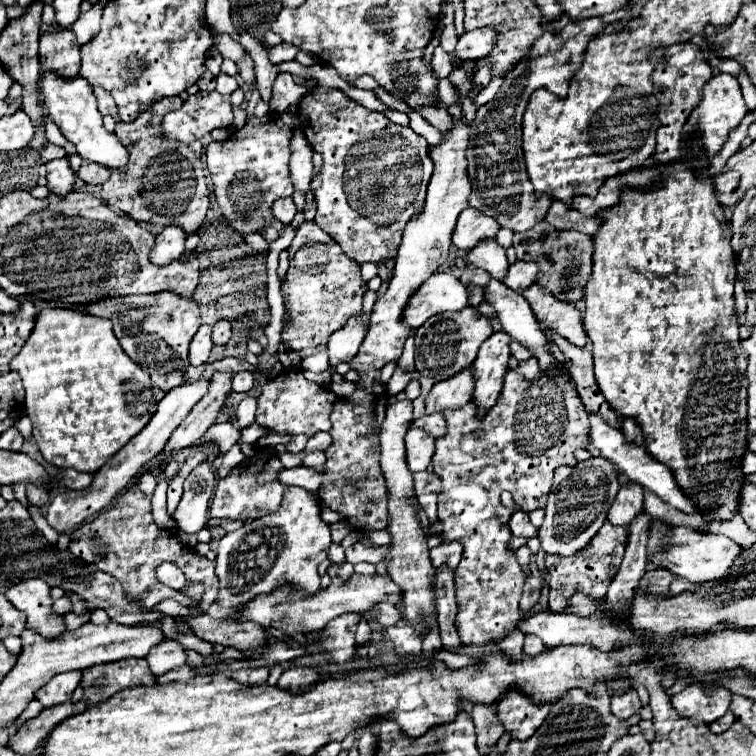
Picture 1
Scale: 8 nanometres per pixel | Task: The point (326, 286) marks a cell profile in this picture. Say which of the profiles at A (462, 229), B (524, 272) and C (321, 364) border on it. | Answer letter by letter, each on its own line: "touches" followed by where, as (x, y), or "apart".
A: apart
B: apart
C: touches (314, 354)

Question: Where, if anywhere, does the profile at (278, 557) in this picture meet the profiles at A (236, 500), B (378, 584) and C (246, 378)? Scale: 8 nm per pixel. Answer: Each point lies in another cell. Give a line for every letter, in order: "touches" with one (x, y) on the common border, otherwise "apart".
A: touches (274, 511)
B: touches (270, 592)
C: apart

